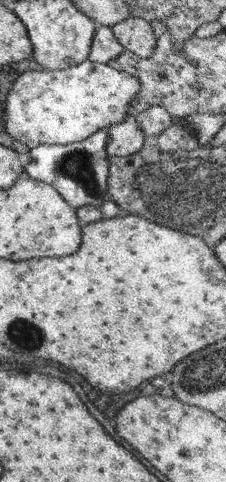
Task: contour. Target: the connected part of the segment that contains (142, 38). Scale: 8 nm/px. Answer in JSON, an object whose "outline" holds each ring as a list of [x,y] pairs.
{"outline":[[[139,17],[126,18],[111,27],[118,43],[125,51],[136,54],[139,58],[149,58],[156,48],[156,36],[153,27]]]}

